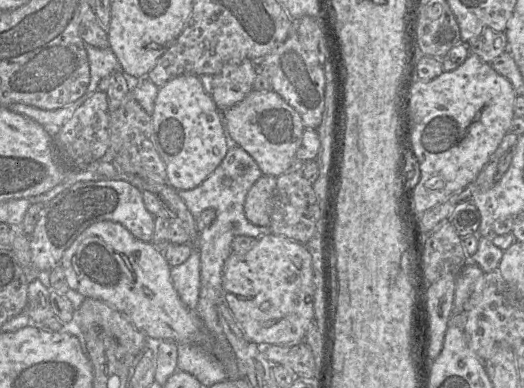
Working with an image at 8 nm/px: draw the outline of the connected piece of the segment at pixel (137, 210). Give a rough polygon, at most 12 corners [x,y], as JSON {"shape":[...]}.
{"shape":[[76,182],[44,205],[29,236],[38,271],[59,265],[90,225],[113,221],[151,242],[142,191]]}

